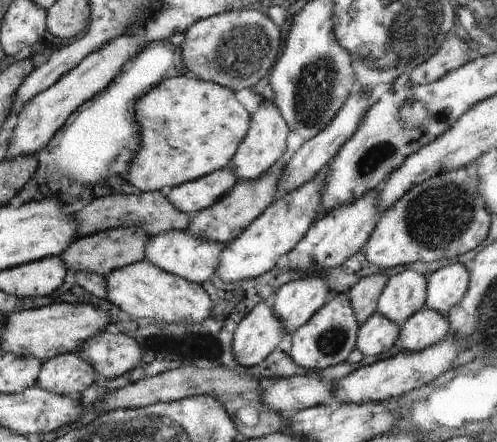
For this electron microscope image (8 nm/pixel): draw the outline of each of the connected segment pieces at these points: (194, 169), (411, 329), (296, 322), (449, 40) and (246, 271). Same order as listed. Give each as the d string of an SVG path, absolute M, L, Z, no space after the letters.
M184 76L162 79L136 102L134 114L140 135L133 147L126 179L140 192L167 191L175 186L212 174L230 162L238 145L246 138L250 128L250 113L236 99L235 90L212 81L190 79Z
M424 306L402 324L398 342L402 351L420 352L442 342L449 334L450 325L446 316Z
M306 275L283 284L269 302L274 314L282 320L284 328L293 333L326 304L329 293L325 278L320 275Z
M454 31L446 36L442 46L431 57L409 73L409 82L427 85L436 82L448 72L464 66L470 59L468 43Z
M328 164L306 184L278 197L268 208L248 225L236 240L226 245L220 255L217 274L222 282L234 284L248 278L258 278L268 272L279 260L285 257L297 242L308 232L313 222L320 217L320 190L324 188L324 180L328 176Z

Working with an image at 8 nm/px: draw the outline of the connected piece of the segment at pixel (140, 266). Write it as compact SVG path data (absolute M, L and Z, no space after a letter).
M141 260L118 270L112 270L106 279L106 299L135 319L146 319L172 324L200 324L212 312L212 300L205 285L188 282L176 274L166 272L150 260Z

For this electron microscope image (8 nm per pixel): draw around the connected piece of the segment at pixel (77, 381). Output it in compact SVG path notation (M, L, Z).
M64 353L42 363L36 386L54 394L79 396L96 382L97 376L79 353Z

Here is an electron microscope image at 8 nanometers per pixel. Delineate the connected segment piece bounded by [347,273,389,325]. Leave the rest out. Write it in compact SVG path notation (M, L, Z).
M385 273L369 275L361 278L349 290L347 296L350 298L352 310L354 310L359 325L363 325L372 314L377 312L378 304L376 302L388 279Z

